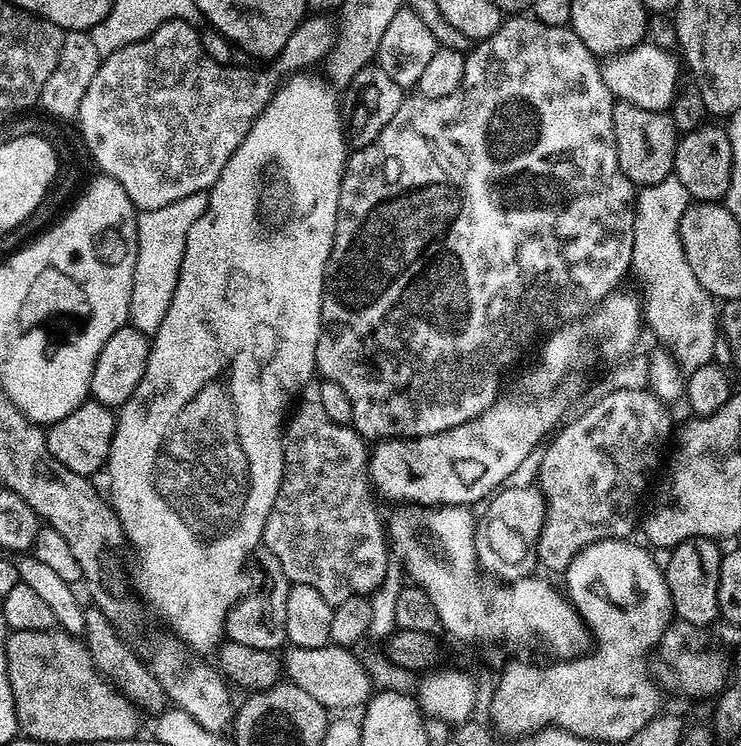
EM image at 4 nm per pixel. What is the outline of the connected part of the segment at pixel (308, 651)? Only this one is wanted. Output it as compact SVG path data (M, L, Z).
M344 646L327 648L289 647L282 656L282 672L291 683L297 684L310 698L314 698L322 707L356 708L368 703L374 692L374 681L369 676L369 669L355 656L355 651Z

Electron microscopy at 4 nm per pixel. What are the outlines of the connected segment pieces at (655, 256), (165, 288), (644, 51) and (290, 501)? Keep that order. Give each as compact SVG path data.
M673 174L667 176L662 182L654 182L653 184L643 185L636 193L636 217L634 218L634 254L632 255L631 271L636 272L636 276L640 279L640 284L644 287L642 291L642 320L648 328L661 340L663 347L671 352L676 360L676 365L681 372L687 374L698 370L698 366L706 366L713 363L712 355L714 354L714 344L718 337L718 304L717 301L702 286L702 282L698 282L698 278L694 278L694 270L690 270L690 262L686 260L686 250L682 248L682 238L680 237L680 223L682 222L682 214L686 214L690 203L690 197L686 186L682 186L682 182L678 182L678 178Z
M199 192L186 194L186 198L170 202L170 206L158 206L158 210L146 210L137 215L138 250L134 266L134 282L130 290L128 324L143 336L149 338L155 336L158 326L162 326L162 318L166 318L166 310L170 310L170 298L174 298L174 286L178 286L180 281L182 254L186 250L186 234L190 234L190 226L198 222L207 205L208 192Z
M651 42L635 44L630 50L609 56L603 61L604 81L617 101L642 106L642 110L668 112L681 83L681 65L678 60L676 65L675 59L677 57L671 51L660 49Z
M309 386L302 393L300 405L295 405L296 413L291 413L290 419L287 421L284 429L284 473L282 474L282 482L278 486L278 494L274 498L274 506L270 510L270 514L266 518L266 526L264 527L263 547L270 550L270 554L274 554L274 558L278 558L278 562L282 566L282 570L286 574L286 578L292 584L305 584L306 586L314 586L314 590L318 590L318 594L322 594L322 598L326 598L326 602L332 605L346 602L346 598L351 596L368 596L375 592L377 585L384 577L385 565L368 564L368 560L384 560L387 561L390 556L390 544L386 539L386 524L380 520L380 512L376 509L377 501L374 499L374 489L368 478L368 457L370 455L369 445L364 437L356 433L356 429L347 425L334 422L334 418L326 415L326 409L322 406L322 394L319 387Z

